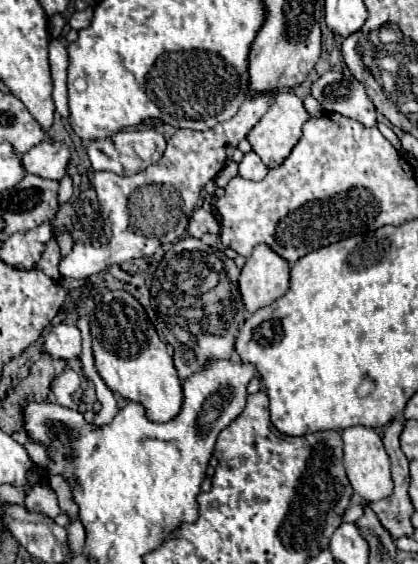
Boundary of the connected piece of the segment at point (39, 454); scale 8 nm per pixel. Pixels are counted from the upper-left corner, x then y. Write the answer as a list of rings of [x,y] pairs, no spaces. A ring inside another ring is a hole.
[[[30,442],[23,447],[28,451],[30,459],[36,466],[44,467],[50,461],[46,448],[39,443]]]

